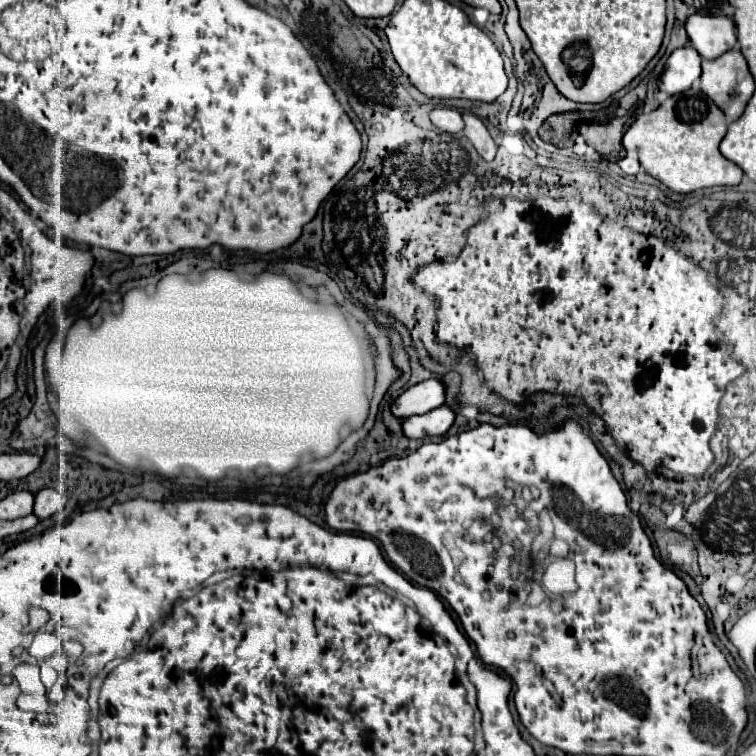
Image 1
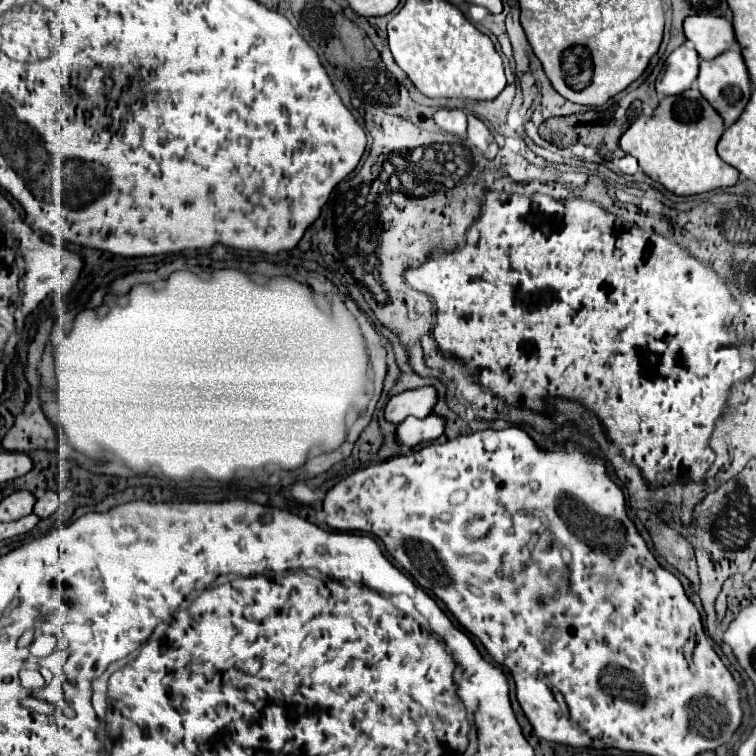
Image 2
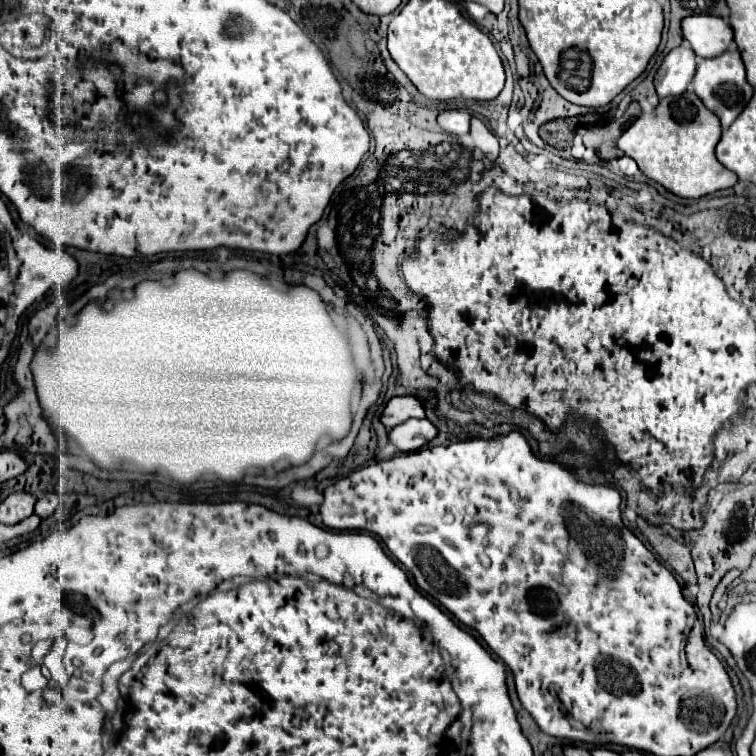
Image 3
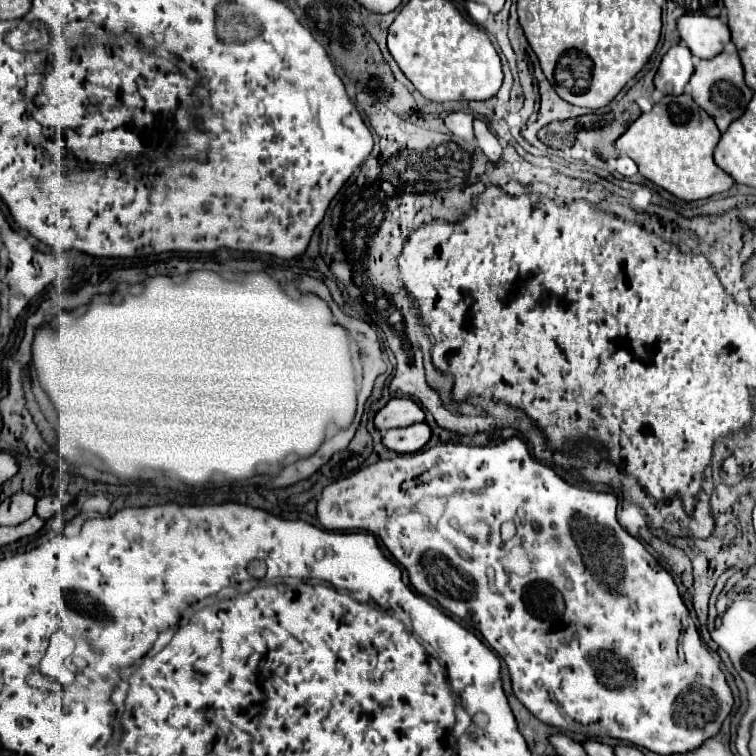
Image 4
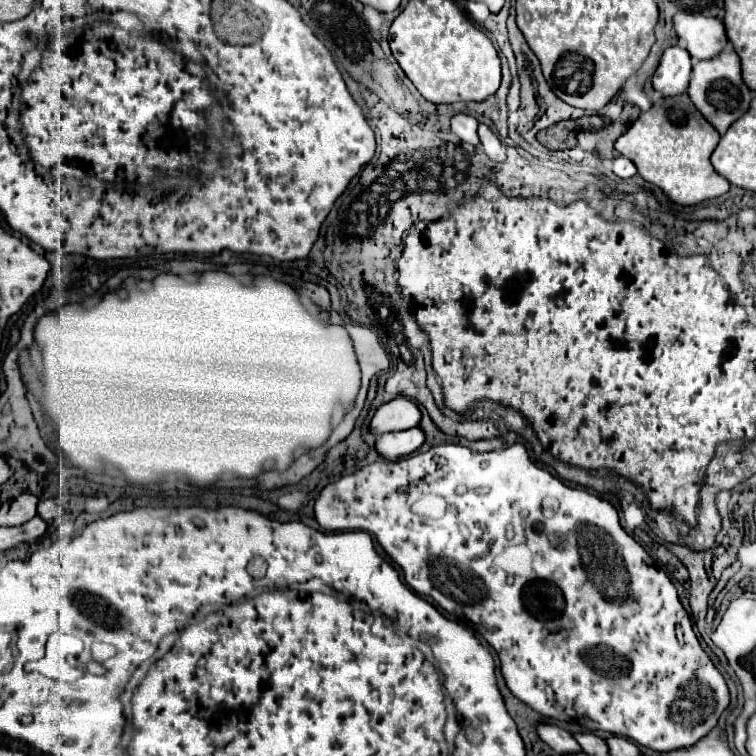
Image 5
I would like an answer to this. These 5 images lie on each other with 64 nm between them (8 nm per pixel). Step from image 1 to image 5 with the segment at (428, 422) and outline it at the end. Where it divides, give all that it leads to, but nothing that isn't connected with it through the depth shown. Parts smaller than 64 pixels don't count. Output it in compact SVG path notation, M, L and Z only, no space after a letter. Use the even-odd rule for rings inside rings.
M410 428L402 432L388 432L378 436L376 452L386 460L398 460L412 454L424 444L424 432L420 428Z

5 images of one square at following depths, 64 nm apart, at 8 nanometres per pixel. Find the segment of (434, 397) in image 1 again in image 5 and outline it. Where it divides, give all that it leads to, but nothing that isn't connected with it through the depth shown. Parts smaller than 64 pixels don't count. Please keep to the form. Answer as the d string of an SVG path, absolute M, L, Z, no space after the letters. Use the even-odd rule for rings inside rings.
M398 396L398 398L382 404L374 412L372 422L370 422L370 432L374 436L380 436L384 432L398 432L398 430L414 428L414 426L418 426L418 422L420 422L418 406L412 400Z

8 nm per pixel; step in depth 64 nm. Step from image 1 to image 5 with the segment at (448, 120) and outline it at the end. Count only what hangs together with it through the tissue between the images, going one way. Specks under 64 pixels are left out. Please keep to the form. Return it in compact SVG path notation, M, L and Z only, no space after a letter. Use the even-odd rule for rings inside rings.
M456 114L452 118L452 132L458 134L462 140L478 146L480 138L478 138L478 120L474 116L468 114Z

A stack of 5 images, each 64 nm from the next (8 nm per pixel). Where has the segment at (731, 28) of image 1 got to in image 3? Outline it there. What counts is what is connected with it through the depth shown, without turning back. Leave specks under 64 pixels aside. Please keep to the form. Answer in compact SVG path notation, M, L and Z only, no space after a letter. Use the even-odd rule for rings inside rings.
M686 16L682 20L682 36L700 58L720 56L734 40L730 24L716 16Z

